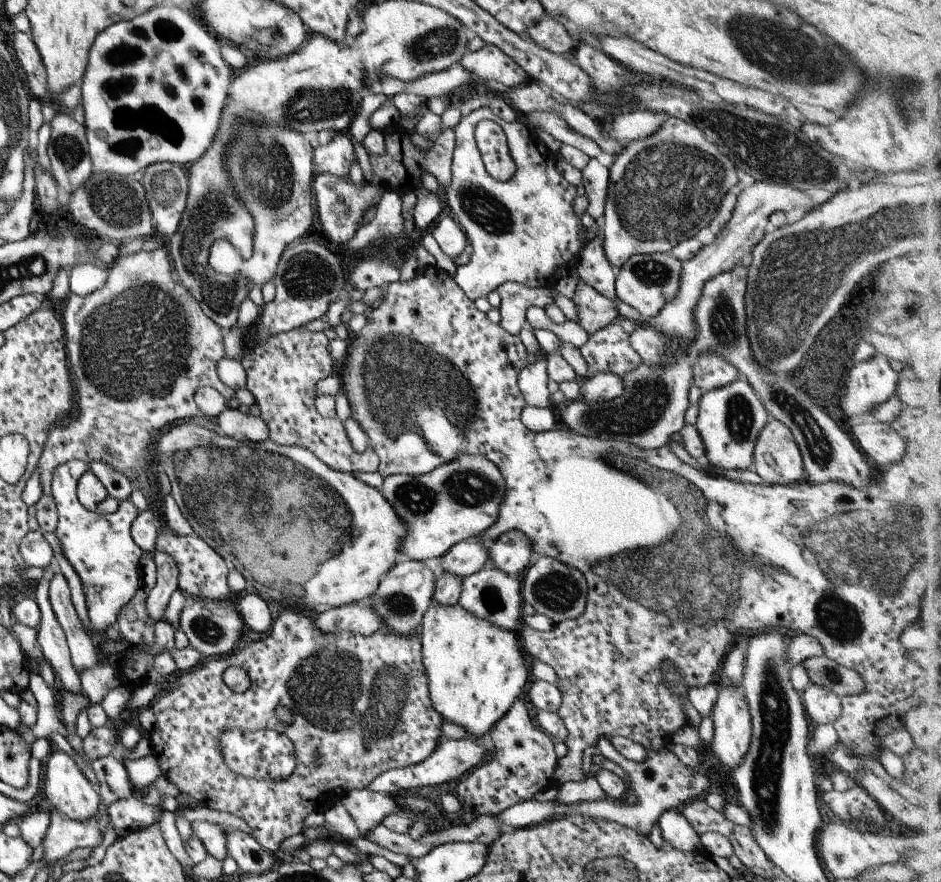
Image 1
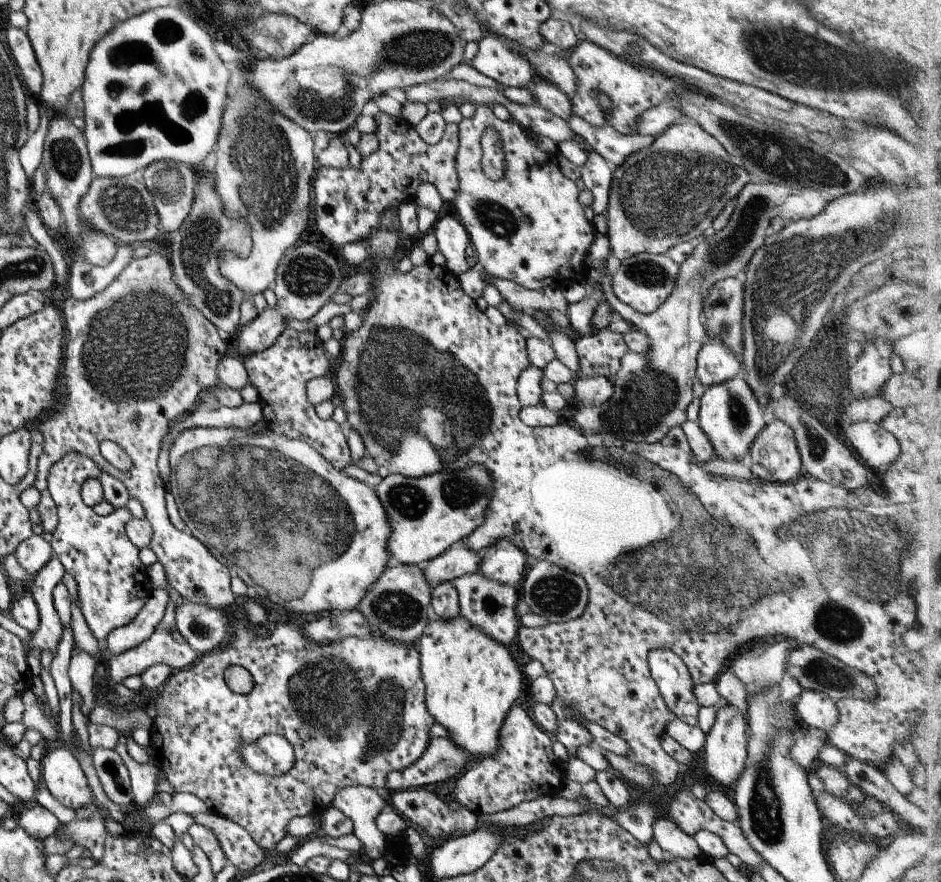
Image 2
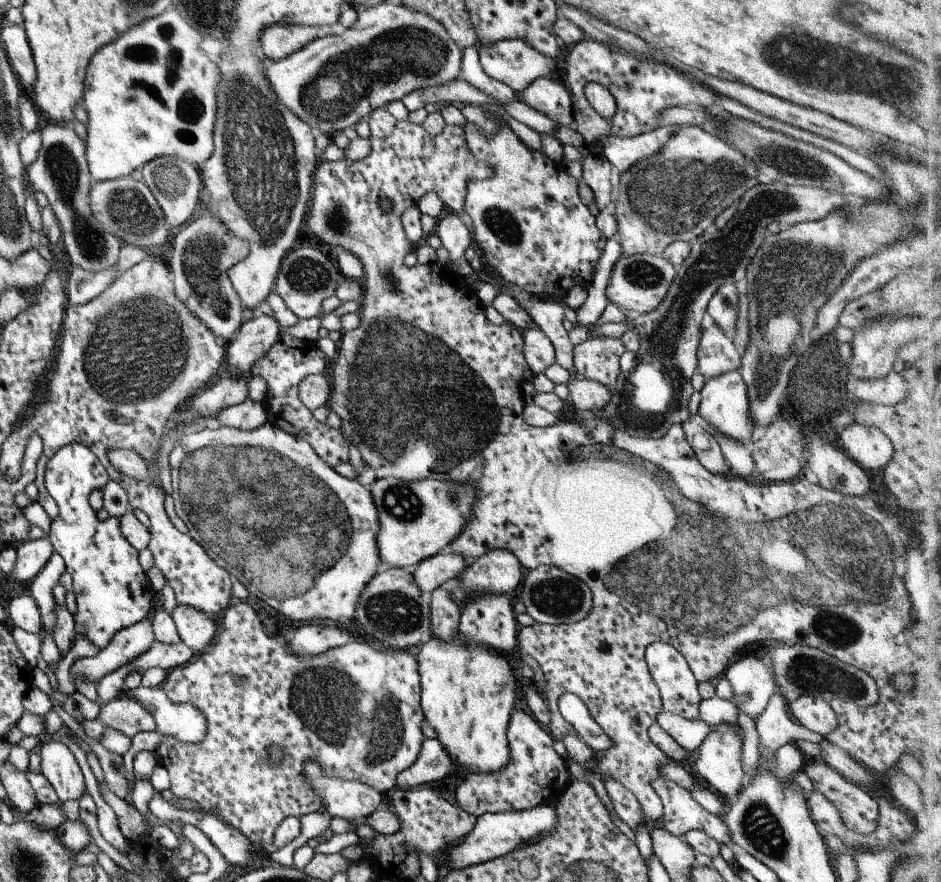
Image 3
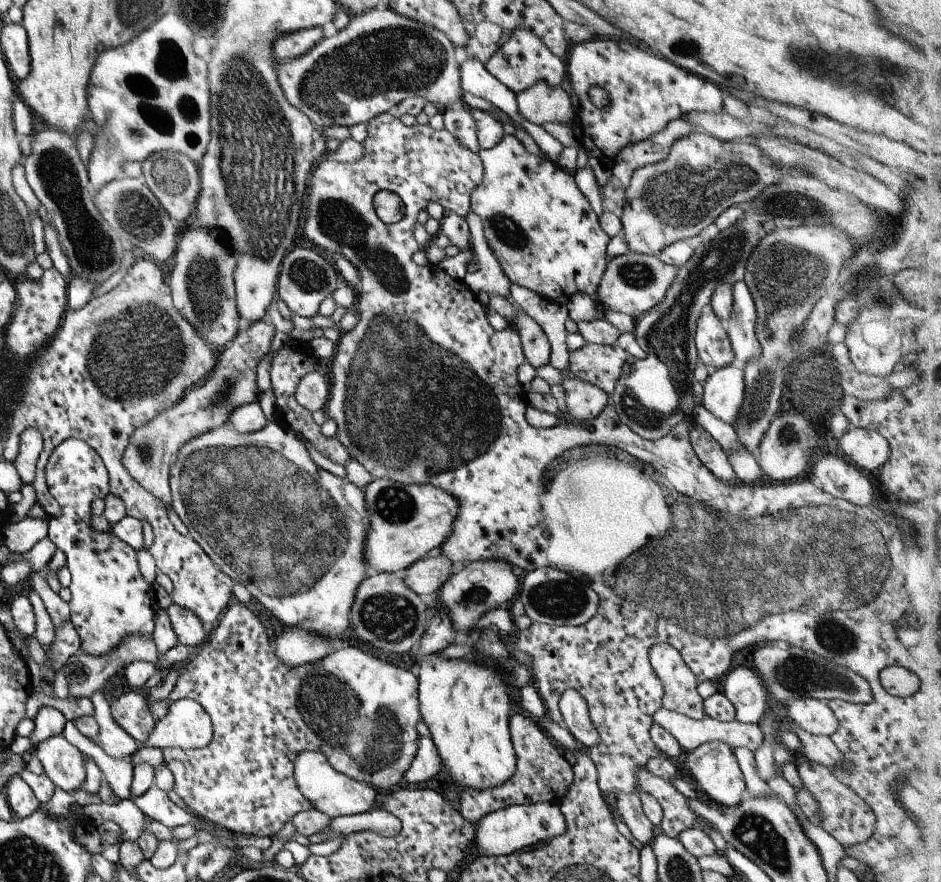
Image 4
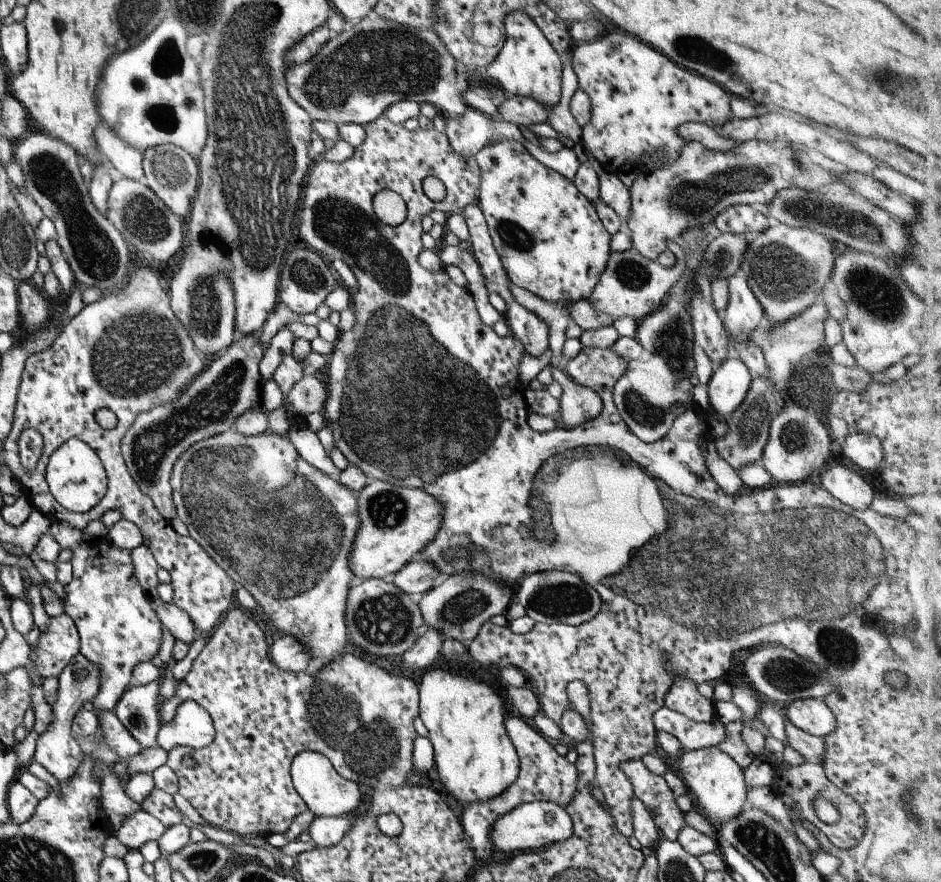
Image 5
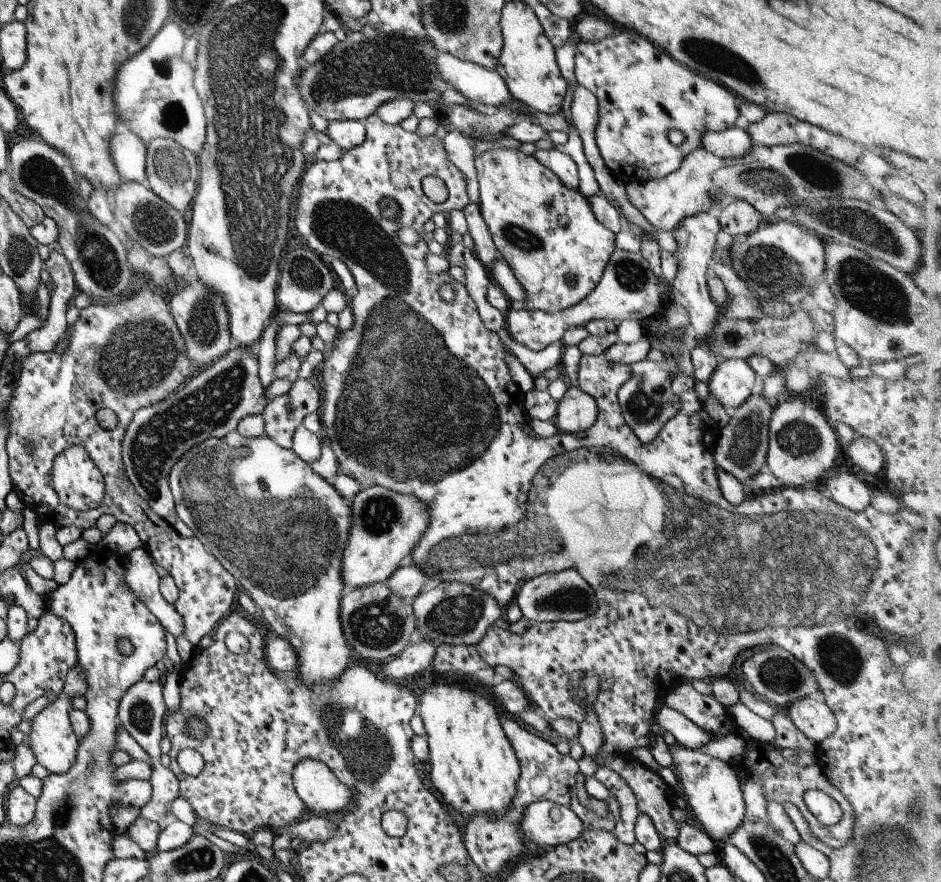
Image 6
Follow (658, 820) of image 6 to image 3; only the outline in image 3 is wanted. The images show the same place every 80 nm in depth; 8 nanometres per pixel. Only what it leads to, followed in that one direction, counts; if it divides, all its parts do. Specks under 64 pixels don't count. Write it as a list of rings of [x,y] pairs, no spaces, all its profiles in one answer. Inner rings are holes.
[[[666,777],[650,783],[662,804],[663,828],[674,837],[683,837],[690,830],[703,831],[719,845],[731,844],[727,825],[717,816],[707,812],[685,787]]]

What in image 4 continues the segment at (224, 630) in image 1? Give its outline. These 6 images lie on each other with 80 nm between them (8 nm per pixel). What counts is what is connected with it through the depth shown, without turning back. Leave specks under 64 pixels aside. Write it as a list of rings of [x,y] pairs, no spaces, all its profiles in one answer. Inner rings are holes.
[[[171,604],[165,612],[178,642],[183,646],[197,649],[207,640],[210,630],[206,630],[202,622],[189,609]]]

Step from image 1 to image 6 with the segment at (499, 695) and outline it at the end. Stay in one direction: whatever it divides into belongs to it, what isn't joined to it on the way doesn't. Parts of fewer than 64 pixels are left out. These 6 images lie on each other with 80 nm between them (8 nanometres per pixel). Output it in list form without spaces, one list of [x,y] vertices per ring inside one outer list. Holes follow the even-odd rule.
[[[452,681],[446,684],[431,683],[418,696],[418,700],[419,718],[422,720],[428,744],[430,781],[439,792],[439,800],[452,806],[462,816],[491,813],[500,819],[512,803],[520,768],[514,750],[499,724],[495,706],[473,690],[461,688]]]

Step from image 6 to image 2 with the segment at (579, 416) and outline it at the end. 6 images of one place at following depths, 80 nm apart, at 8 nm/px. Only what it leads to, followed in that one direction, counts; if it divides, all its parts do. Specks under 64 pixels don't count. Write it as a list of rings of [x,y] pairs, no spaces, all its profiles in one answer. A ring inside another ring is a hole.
[[[602,376],[579,378],[572,381],[574,396],[572,403],[597,406],[609,400],[613,394],[612,380]]]

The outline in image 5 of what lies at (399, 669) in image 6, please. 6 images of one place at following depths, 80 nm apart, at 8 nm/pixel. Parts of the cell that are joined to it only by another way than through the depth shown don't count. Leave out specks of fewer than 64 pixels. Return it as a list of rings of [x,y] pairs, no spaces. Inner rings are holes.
[[[427,627],[425,633],[402,654],[403,666],[413,668],[413,670],[423,670],[431,666],[440,654],[441,643],[441,633],[435,627]]]

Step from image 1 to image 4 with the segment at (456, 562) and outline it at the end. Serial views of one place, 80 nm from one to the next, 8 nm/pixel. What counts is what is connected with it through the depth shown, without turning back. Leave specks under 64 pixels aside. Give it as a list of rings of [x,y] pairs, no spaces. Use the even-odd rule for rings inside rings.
[[[444,554],[439,556],[425,556],[415,561],[408,566],[403,576],[404,585],[411,589],[415,594],[431,594],[439,589],[442,584],[451,576],[451,561],[444,557]]]

